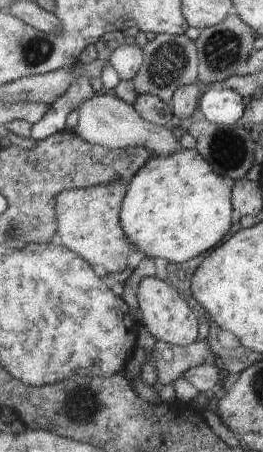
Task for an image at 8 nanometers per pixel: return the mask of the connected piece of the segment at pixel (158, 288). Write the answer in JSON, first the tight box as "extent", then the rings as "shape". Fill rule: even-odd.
{"extent":[137,276,198,347],"shape":[[[154,276],[143,278],[137,289],[137,303],[143,315],[142,323],[148,328],[148,333],[167,347],[187,346],[196,339],[196,331],[198,331],[196,317],[182,301],[182,297],[170,285],[166,285],[166,281]]]}

